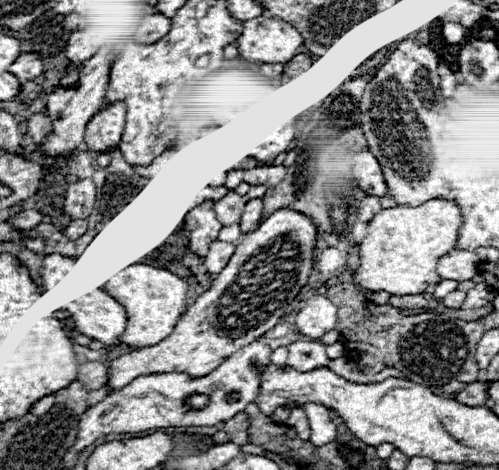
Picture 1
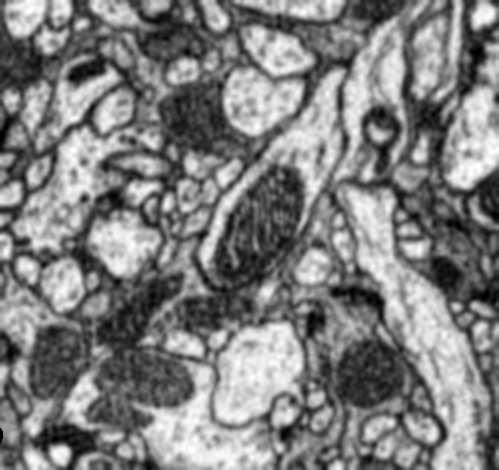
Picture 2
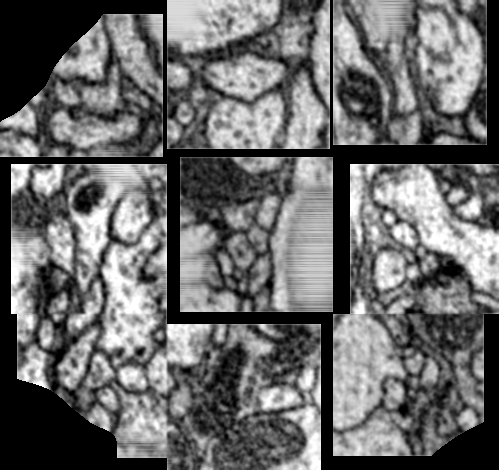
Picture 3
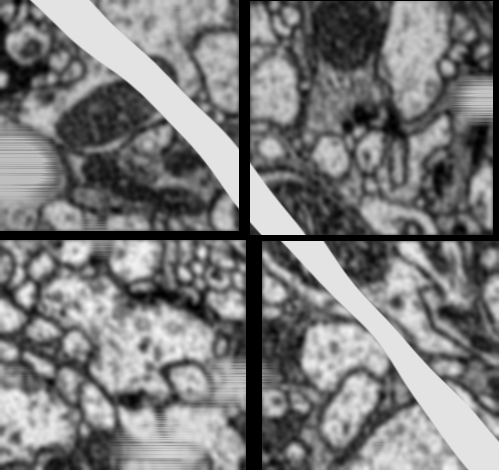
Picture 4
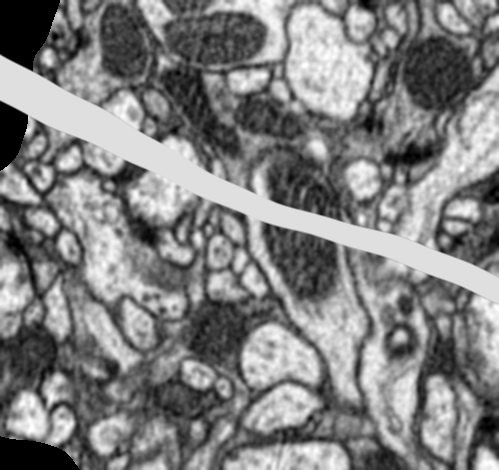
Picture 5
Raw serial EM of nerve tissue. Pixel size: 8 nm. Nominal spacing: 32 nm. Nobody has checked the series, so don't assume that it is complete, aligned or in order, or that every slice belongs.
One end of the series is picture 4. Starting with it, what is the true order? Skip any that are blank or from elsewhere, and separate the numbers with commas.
4, 1, 5, 2, 3

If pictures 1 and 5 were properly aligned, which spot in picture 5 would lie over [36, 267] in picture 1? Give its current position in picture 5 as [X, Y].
[244, 439]

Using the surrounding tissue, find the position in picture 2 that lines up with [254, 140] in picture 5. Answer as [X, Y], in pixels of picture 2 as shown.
[199, 288]

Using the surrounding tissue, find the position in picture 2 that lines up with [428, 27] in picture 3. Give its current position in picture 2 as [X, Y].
[473, 97]

